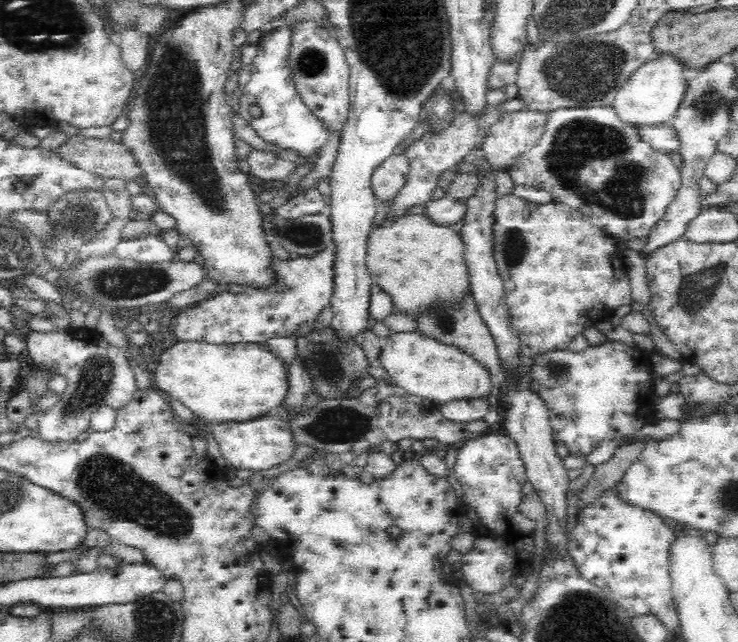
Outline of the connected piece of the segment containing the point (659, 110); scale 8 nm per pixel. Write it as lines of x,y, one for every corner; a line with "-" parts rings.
660,56
638,67
626,85
616,93
613,107
621,121
638,126
654,126
670,122
679,107
690,73
673,58

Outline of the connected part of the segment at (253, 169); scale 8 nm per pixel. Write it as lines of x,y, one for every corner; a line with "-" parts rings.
252,149
245,161
248,163
250,174
265,181
282,181
295,167
294,162
282,159
274,152
256,149

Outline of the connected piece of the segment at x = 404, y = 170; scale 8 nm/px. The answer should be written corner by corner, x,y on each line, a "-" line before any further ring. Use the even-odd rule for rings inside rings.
392,153
373,168
371,189
378,201
395,198
406,184
410,163
405,153

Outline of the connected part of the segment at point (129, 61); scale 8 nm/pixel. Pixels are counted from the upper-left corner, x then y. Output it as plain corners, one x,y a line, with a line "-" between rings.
124,30
119,37
118,47
122,64
132,73
142,70
148,62
151,48
145,34

